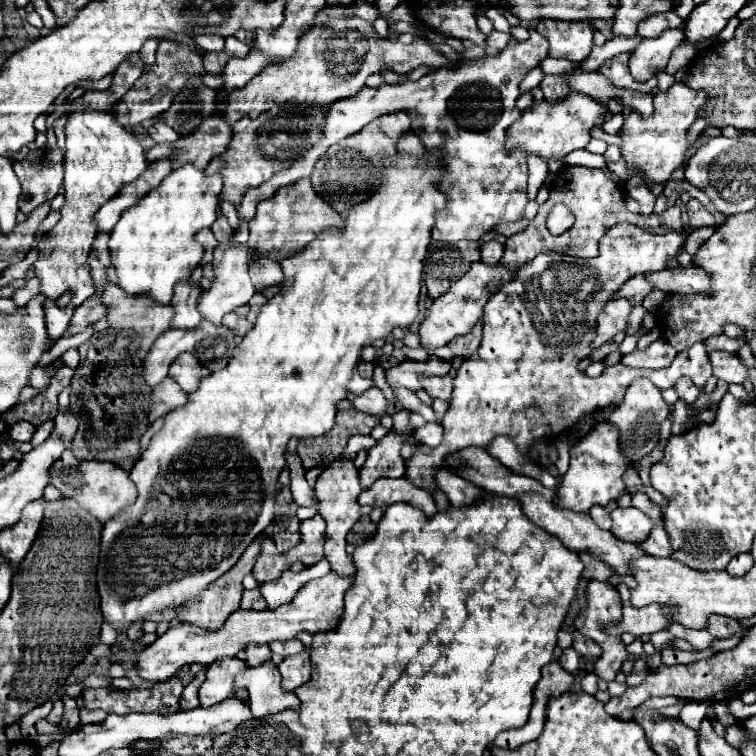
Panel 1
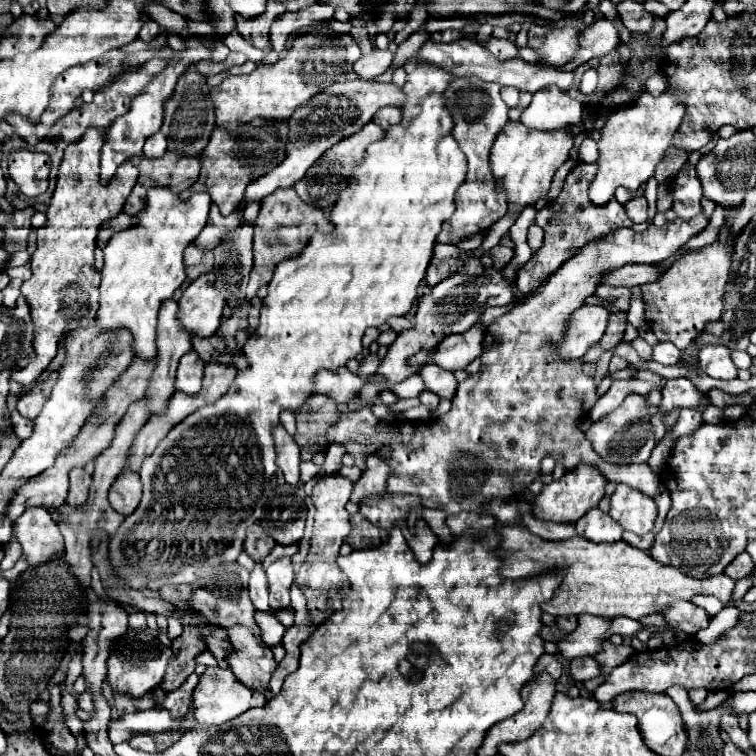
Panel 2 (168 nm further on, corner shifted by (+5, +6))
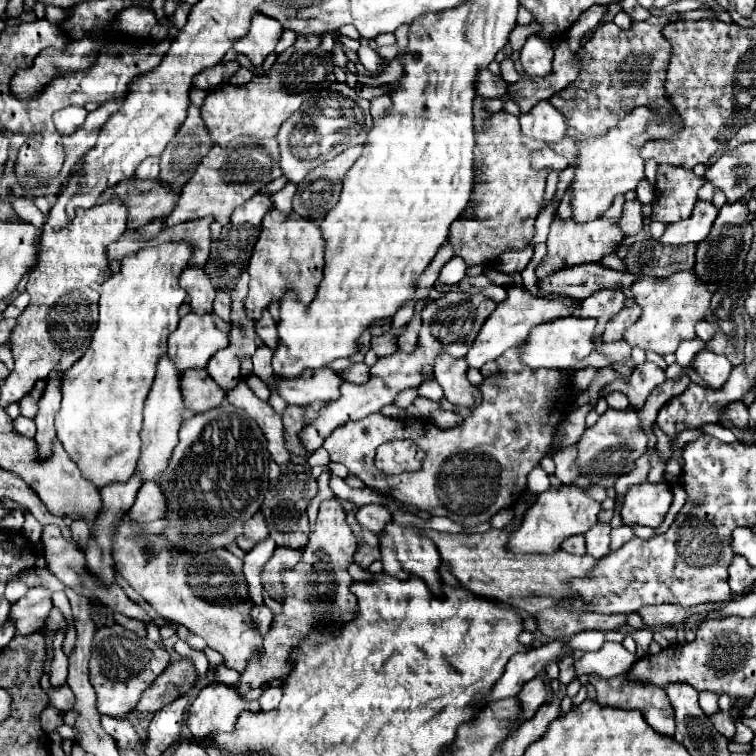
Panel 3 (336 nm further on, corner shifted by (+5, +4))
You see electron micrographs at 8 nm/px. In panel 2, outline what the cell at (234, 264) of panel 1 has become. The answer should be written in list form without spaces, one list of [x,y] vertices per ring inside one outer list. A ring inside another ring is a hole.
[[[205,275],[191,281],[179,299],[179,319],[191,335],[211,337],[219,329],[219,317],[225,307],[225,297]]]

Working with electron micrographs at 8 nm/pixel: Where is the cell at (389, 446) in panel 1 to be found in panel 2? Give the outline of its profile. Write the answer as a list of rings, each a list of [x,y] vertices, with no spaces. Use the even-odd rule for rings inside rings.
[[[367,455],[365,469],[363,469],[359,481],[355,483],[355,489],[351,493],[351,501],[359,503],[367,497],[381,497],[385,493],[389,473],[391,473],[391,469],[381,457]]]

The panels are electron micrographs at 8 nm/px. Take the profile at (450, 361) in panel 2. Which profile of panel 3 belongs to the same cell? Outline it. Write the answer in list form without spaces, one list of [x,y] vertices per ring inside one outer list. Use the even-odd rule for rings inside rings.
[[[513,287],[507,289],[507,299],[501,303],[501,307],[497,307],[491,317],[487,319],[487,323],[483,325],[477,341],[473,343],[471,351],[467,353],[467,363],[473,369],[481,369],[487,361],[497,359],[499,355],[503,355],[507,349],[511,347],[519,347],[519,343],[523,343],[523,339],[529,335],[529,331],[545,321],[557,319],[557,317],[569,317],[573,315],[573,309],[577,307],[579,301],[571,299],[571,297],[557,297],[557,299],[541,299],[541,297],[533,297],[529,293],[525,293],[521,287]]]

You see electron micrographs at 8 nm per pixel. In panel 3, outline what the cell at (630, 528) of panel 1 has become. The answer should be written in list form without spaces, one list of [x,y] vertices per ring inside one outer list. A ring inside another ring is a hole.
[[[667,481],[659,483],[641,483],[633,485],[625,493],[625,505],[621,517],[625,525],[647,525],[659,527],[673,503],[673,493]]]

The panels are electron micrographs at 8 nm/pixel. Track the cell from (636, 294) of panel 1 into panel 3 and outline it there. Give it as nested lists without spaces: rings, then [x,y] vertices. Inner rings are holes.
[[[597,291],[595,295],[587,297],[583,303],[581,303],[581,313],[579,317],[587,319],[587,317],[595,317],[597,321],[597,327],[595,327],[595,341],[601,339],[603,331],[605,331],[605,325],[607,321],[619,313],[625,305],[625,295],[623,291]]]

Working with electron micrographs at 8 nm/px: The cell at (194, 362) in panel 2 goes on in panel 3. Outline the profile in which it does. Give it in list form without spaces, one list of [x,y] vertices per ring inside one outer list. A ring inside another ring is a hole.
[[[207,369],[187,371],[181,379],[181,389],[183,403],[187,403],[187,409],[193,415],[215,409],[225,401],[223,389],[207,375]]]

